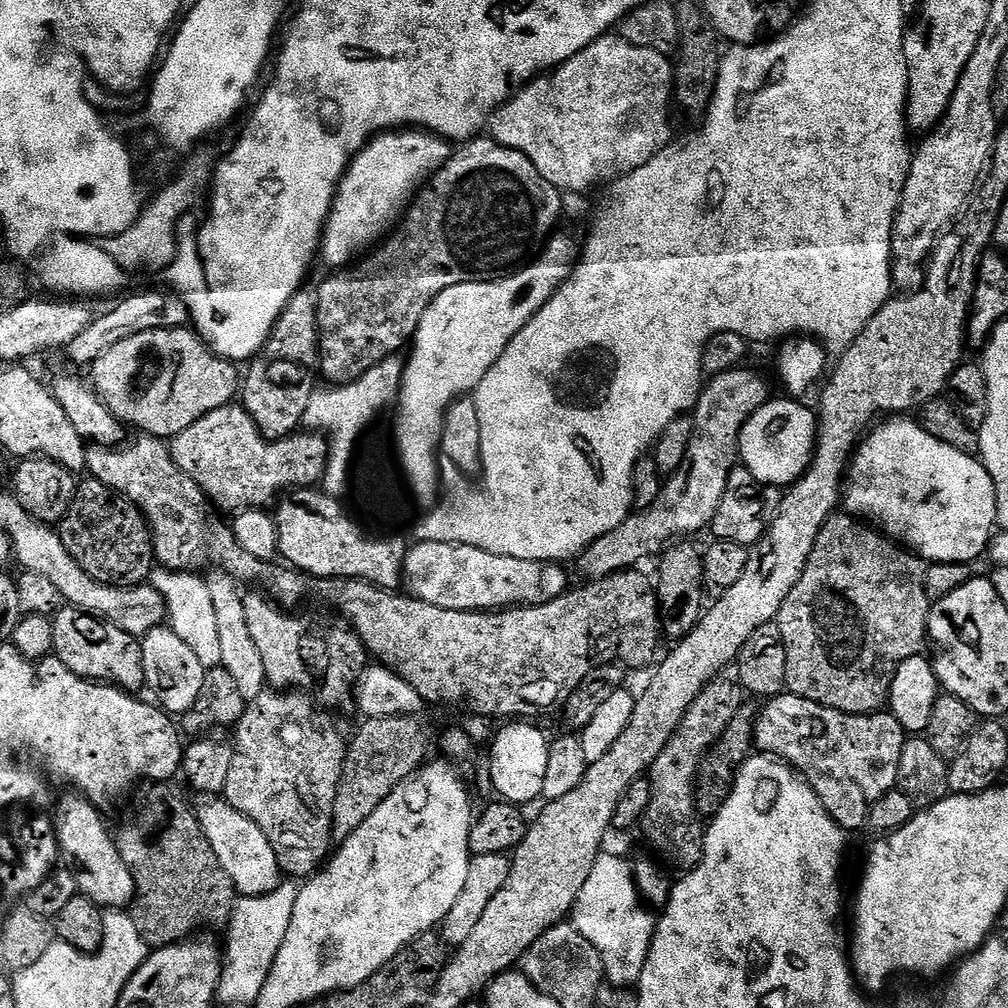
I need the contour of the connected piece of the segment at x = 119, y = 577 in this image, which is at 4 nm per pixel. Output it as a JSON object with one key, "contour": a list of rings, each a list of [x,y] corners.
{"contour":[[[95,478],[77,485],[74,502],[66,510],[58,531],[66,550],[92,578],[104,585],[136,587],[156,568],[152,529],[136,504]]]}

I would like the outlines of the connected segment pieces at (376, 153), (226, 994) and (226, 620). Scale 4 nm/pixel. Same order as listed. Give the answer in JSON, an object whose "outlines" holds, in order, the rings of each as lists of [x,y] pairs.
{"outlines":[[[[384,130],[373,136],[360,153],[353,156],[352,163],[344,171],[340,187],[336,189],[336,196],[332,200],[332,209],[322,237],[322,260],[324,256],[329,269],[347,268],[373,246],[379,245],[393,231],[394,225],[416,199],[417,192],[452,157],[453,151],[453,145],[449,141],[427,130]]],[[[281,882],[270,894],[240,896],[237,899],[232,918],[226,925],[228,941],[222,944],[218,993],[221,1001],[252,1006],[258,994],[262,994],[262,986],[266,986],[274,958],[278,958],[278,950],[282,950],[282,942],[286,942],[286,930],[290,930],[290,918],[294,918],[294,902],[300,893],[297,885],[288,883],[292,882]]],[[[212,570],[207,573],[206,581],[210,590],[211,601],[214,602],[215,619],[218,624],[219,646],[222,658],[219,667],[230,673],[238,690],[242,690],[245,702],[258,698],[258,694],[266,691],[266,665],[262,662],[262,654],[258,646],[254,646],[254,638],[250,638],[250,630],[246,626],[246,606],[241,585],[229,572]]]]}

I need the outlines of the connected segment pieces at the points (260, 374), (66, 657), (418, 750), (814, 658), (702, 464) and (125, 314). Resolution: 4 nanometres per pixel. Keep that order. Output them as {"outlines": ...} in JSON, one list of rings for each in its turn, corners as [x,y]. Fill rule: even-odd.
{"outlines":[[[[301,290],[290,298],[278,318],[264,349],[247,365],[248,376],[242,380],[242,407],[254,418],[254,426],[268,440],[293,435],[303,422],[303,415],[313,392],[317,391],[320,327],[315,291]],[[244,396],[244,400],[243,400]]],[[[71,606],[61,607],[52,617],[54,626],[54,646],[52,651],[55,659],[62,662],[74,674],[84,680],[91,680],[102,684],[110,684],[123,688],[125,692],[139,693],[139,688],[145,687],[144,678],[144,645],[137,637],[116,624],[83,612],[80,608]]],[[[419,715],[415,716],[374,716],[363,721],[364,725],[356,732],[356,737],[351,737],[348,744],[348,755],[344,757],[344,773],[338,786],[338,794],[334,802],[334,822],[332,823],[332,839],[342,842],[390,798],[392,791],[406,778],[414,776],[421,766],[429,759],[428,747],[433,747],[434,736],[428,733],[426,725],[420,721]]],[[[834,514],[826,521],[814,542],[814,550],[810,550],[802,578],[790,590],[790,598],[782,602],[782,610],[775,619],[786,646],[787,691],[846,714],[868,716],[881,711],[888,703],[888,691],[898,666],[906,658],[921,655],[924,644],[929,643],[928,619],[933,601],[926,594],[925,567],[925,561],[915,552],[857,517]]],[[[749,366],[731,368],[722,374],[711,377],[701,387],[700,397],[696,407],[692,409],[692,437],[690,446],[686,450],[686,458],[678,471],[671,473],[663,481],[661,493],[655,499],[654,504],[648,509],[633,511],[610,534],[602,534],[598,542],[591,544],[579,557],[580,568],[585,572],[588,580],[600,580],[615,572],[635,569],[643,560],[659,557],[664,549],[681,538],[692,538],[695,532],[700,532],[711,525],[714,514],[718,514],[718,506],[722,506],[722,494],[726,494],[726,482],[730,480],[733,468],[737,467],[740,460],[740,435],[746,426],[746,422],[763,404],[770,399],[768,393],[768,380],[760,372],[755,372]]],[[[136,290],[128,295],[132,296],[114,305],[105,316],[97,315],[93,318],[90,326],[86,326],[86,330],[82,330],[82,334],[78,334],[78,338],[68,344],[66,355],[74,363],[91,366],[99,356],[106,354],[106,350],[110,350],[110,346],[118,346],[122,338],[130,338],[146,330],[183,328],[189,323],[188,305],[184,297],[171,290]]]]}

